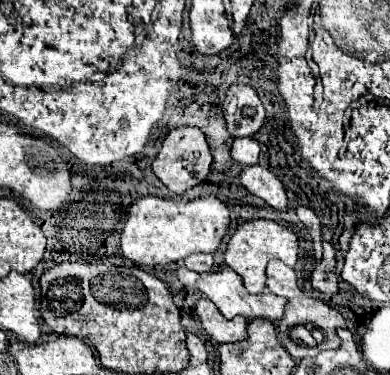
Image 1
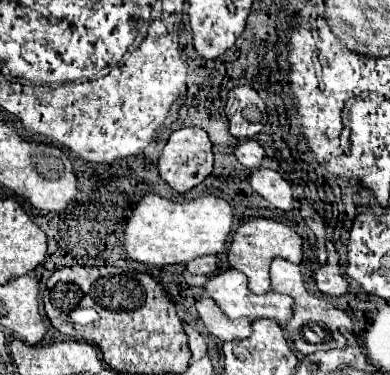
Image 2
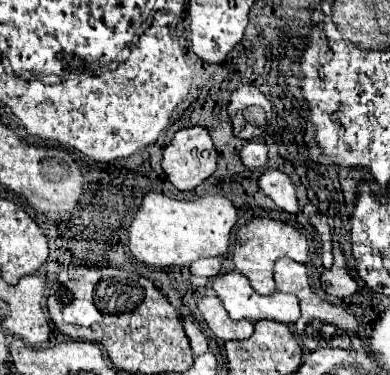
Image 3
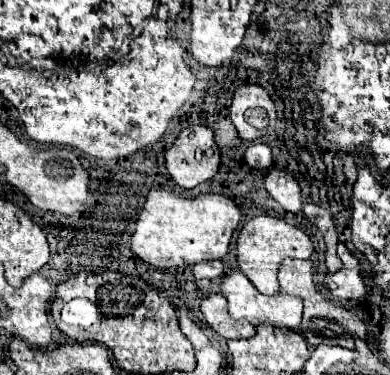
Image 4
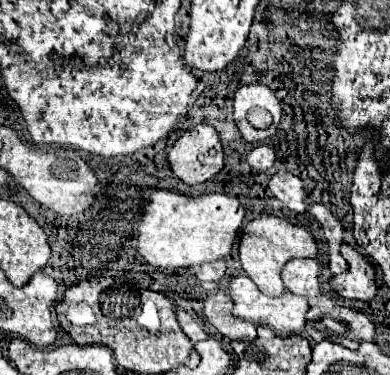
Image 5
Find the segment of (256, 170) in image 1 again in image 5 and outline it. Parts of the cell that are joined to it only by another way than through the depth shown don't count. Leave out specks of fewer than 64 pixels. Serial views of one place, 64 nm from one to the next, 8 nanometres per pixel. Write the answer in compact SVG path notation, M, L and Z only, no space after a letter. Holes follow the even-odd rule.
M280 170L280 172L272 174L272 178L268 182L268 188L290 210L294 210L294 212L306 212L306 208L308 208L308 204L306 204L306 192L304 192L302 180L298 176Z

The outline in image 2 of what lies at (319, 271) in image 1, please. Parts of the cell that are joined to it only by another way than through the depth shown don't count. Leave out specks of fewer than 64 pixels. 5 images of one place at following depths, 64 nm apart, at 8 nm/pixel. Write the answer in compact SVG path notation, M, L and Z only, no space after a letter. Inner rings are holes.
M328 240L326 248L328 248L328 264L316 272L318 290L328 296L344 296L348 292L348 280L340 272L340 258L334 248L334 242Z

